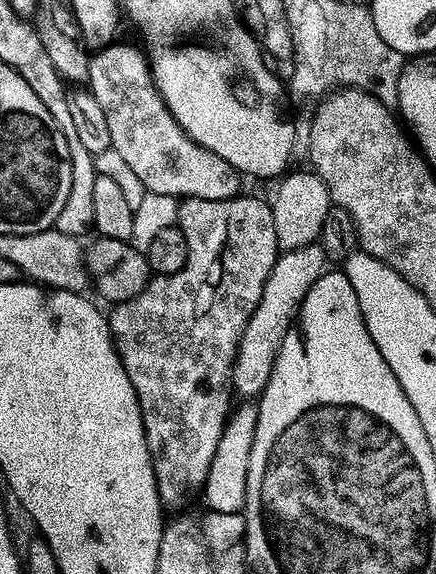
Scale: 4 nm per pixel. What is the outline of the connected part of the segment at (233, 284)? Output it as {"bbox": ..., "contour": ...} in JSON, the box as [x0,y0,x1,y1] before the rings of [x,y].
{"bbox":[107,197,278,508],"contour":[[[236,197],[231,201],[208,199],[208,207],[178,207],[178,226],[184,231],[188,241],[188,259],[184,267],[173,275],[156,275],[149,278],[146,289],[142,289],[138,297],[125,303],[115,304],[111,308],[112,315],[110,311],[107,316],[108,325],[112,328],[112,341],[116,344],[116,351],[120,354],[120,360],[126,369],[126,377],[130,377],[130,385],[134,385],[134,393],[138,397],[146,445],[154,465],[154,477],[158,485],[160,501],[165,508],[182,506],[191,497],[192,491],[199,492],[208,482],[212,462],[220,451],[220,441],[226,434],[224,417],[228,409],[228,391],[224,386],[229,386],[230,383],[232,364],[236,362],[236,344],[240,342],[240,334],[244,332],[252,310],[256,308],[264,292],[270,269],[276,264],[278,248],[274,237],[274,217],[271,206],[265,200],[263,203],[260,199],[240,198]]]}

